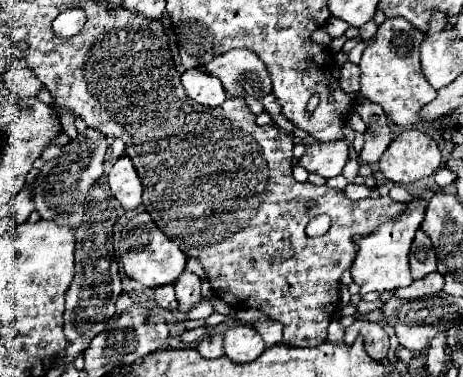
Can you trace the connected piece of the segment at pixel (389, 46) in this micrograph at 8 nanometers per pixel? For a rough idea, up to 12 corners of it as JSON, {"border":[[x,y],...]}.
{"border":[[387,18],[365,48],[361,96],[393,124],[419,122],[435,98],[421,34]]}

